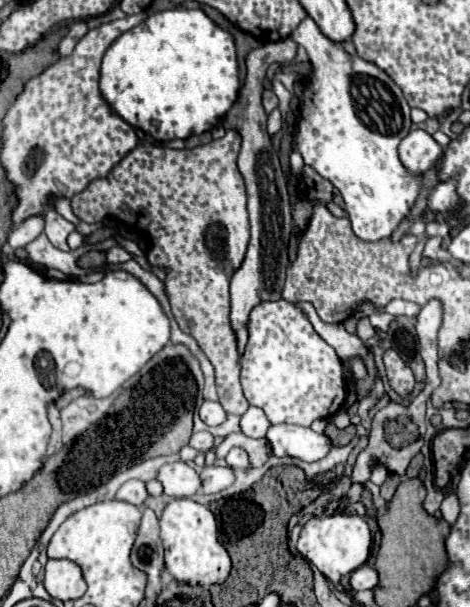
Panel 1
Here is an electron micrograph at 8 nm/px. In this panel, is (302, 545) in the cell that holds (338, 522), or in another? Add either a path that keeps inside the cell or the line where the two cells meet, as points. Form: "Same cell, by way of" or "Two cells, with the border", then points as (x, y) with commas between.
Same cell, by way of (326, 551), (304, 539)

